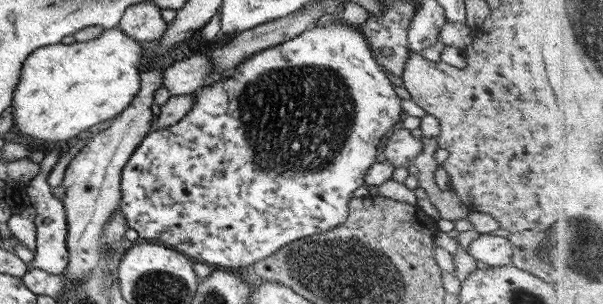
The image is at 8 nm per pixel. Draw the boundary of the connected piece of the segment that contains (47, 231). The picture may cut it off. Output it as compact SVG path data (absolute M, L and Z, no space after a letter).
M51 149L48 154L44 155L39 163L39 170L28 185L24 187L27 198L31 201L32 207L35 208L33 224L35 225L35 250L34 259L27 264L28 270L41 269L50 275L62 275L67 267L67 250L65 247L65 237L67 234L67 225L65 222L65 213L58 198L50 193L50 186L46 183L46 176L59 159L56 150Z

